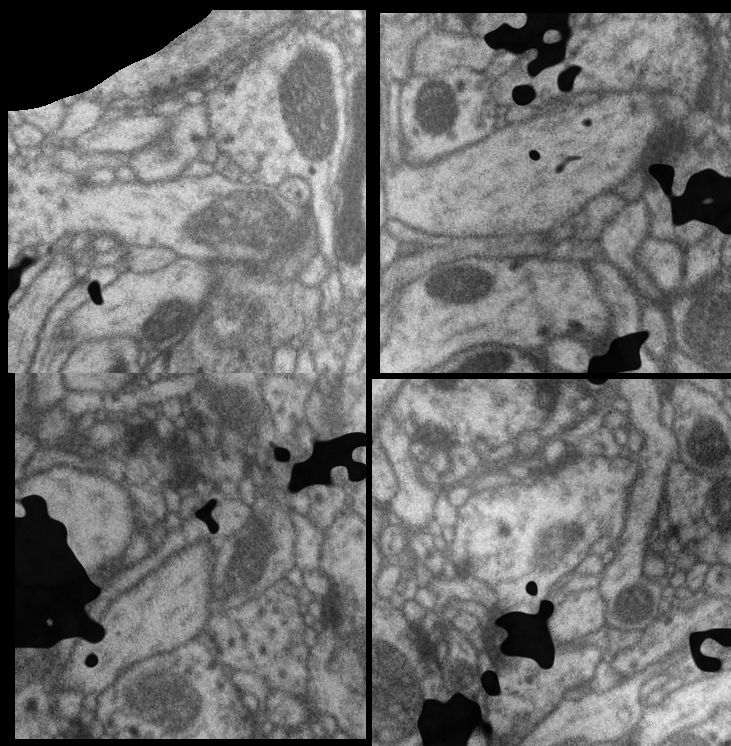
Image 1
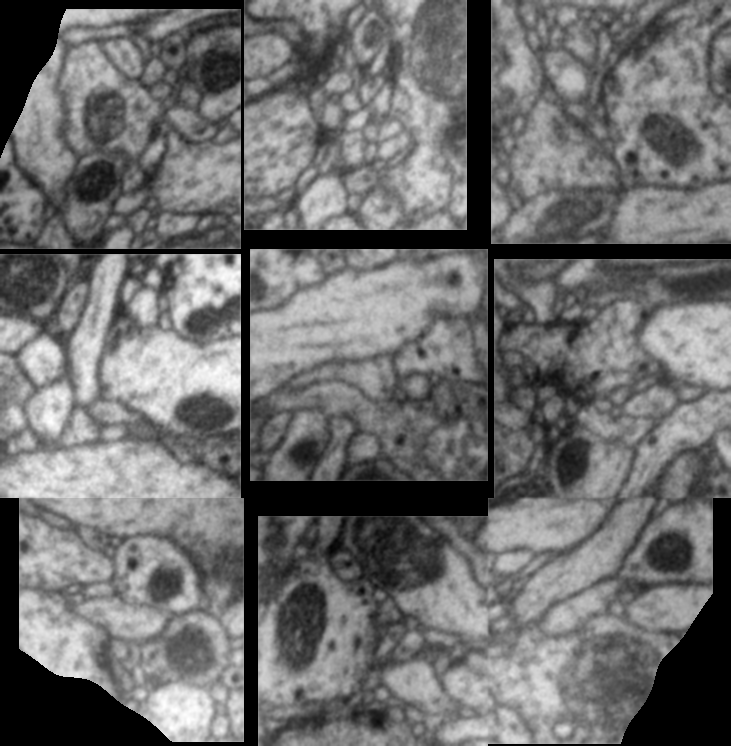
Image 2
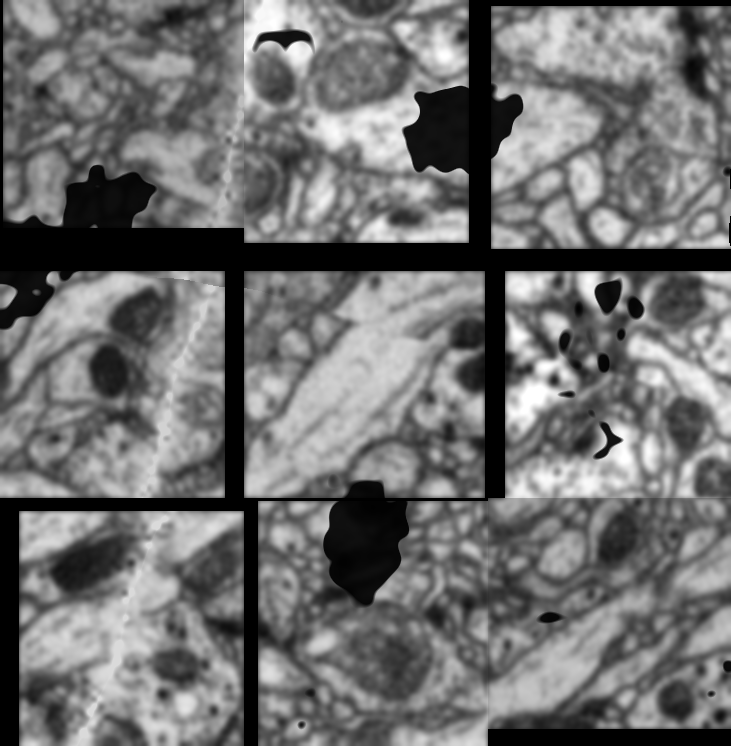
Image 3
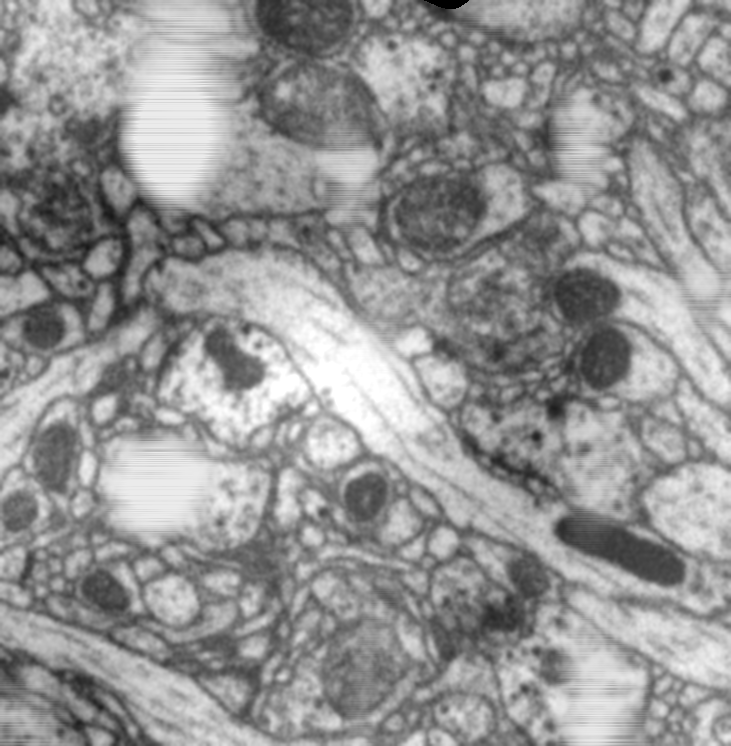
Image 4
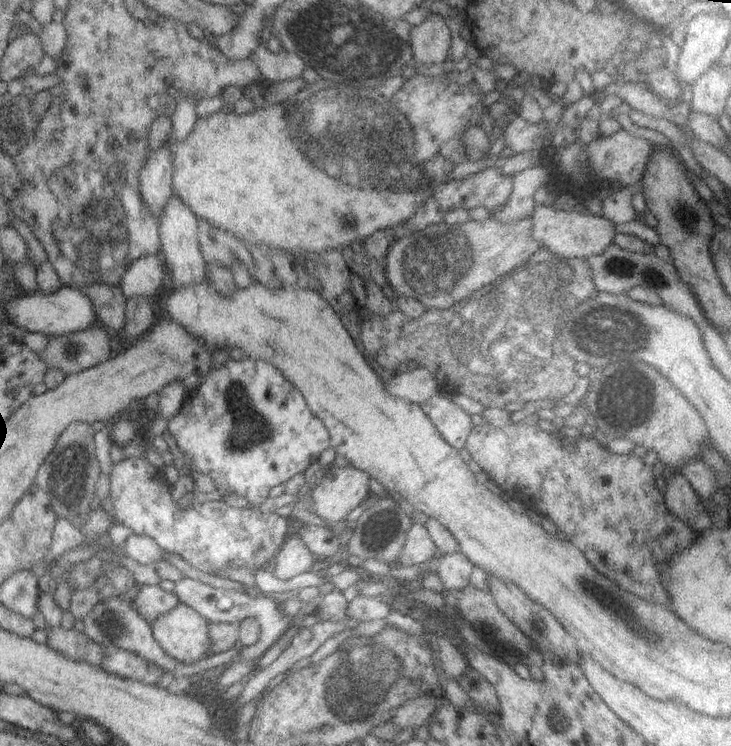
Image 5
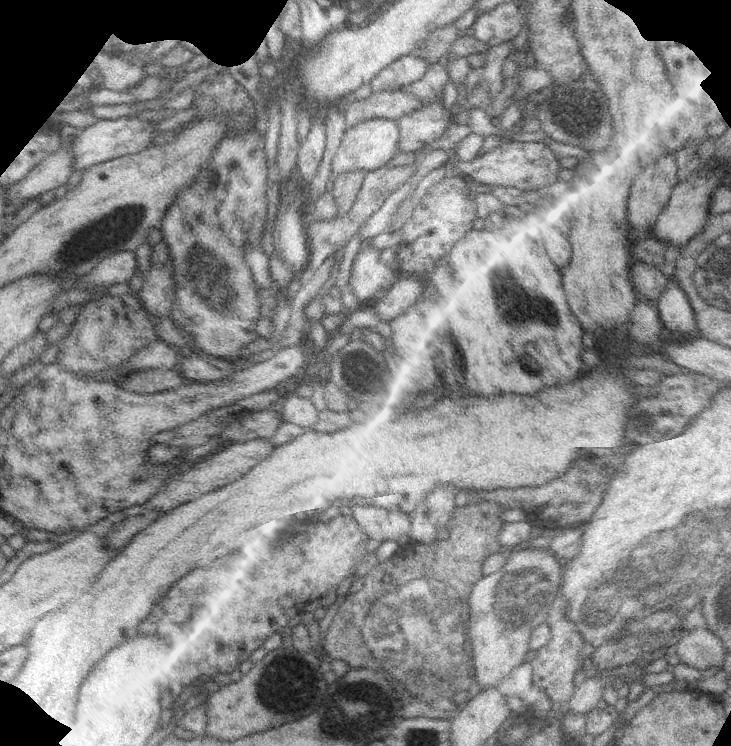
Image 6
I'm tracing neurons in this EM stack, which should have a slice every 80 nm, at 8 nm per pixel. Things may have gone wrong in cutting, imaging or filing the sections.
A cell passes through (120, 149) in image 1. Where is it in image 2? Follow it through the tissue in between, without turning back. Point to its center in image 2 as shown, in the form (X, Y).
(414, 681)

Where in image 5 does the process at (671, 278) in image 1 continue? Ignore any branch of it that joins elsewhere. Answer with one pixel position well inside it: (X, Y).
(145, 278)

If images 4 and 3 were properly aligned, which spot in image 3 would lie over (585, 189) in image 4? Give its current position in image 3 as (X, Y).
(110, 164)

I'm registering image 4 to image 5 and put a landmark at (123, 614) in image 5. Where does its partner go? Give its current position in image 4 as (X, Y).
(116, 582)

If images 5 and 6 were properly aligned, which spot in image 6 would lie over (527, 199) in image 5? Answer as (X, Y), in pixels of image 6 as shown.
(527, 695)

